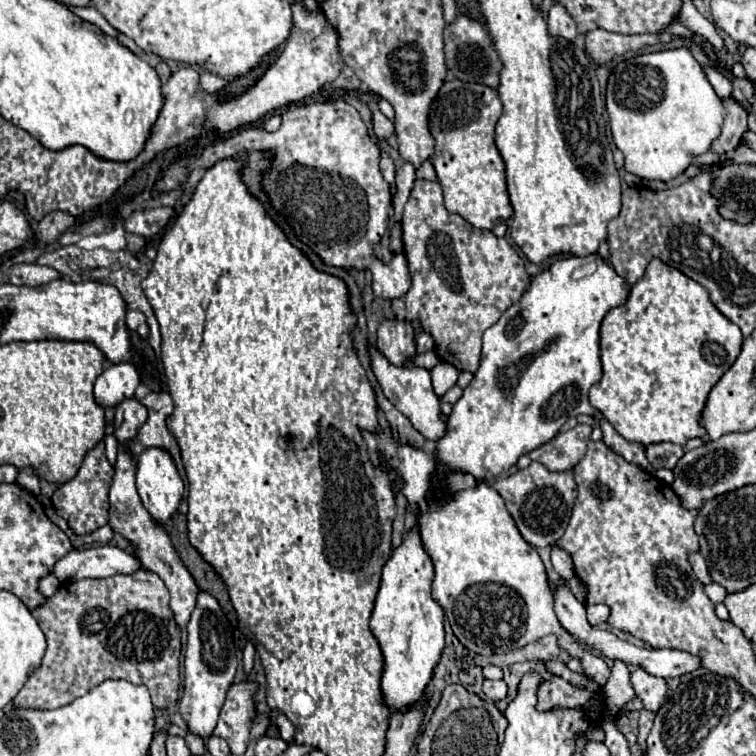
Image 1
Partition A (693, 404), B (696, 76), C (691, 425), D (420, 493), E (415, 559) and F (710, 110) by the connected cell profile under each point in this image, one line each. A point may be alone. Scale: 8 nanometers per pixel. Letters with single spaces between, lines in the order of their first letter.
A C
B F
D
E

